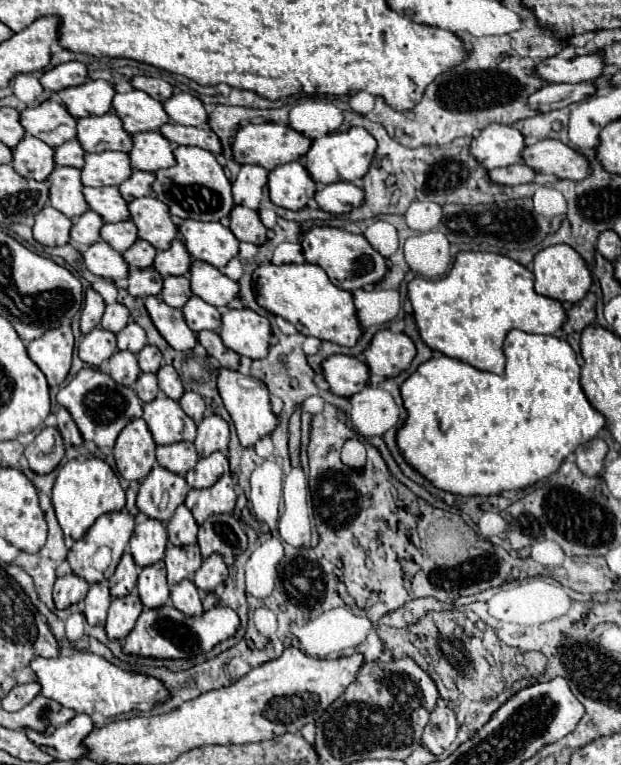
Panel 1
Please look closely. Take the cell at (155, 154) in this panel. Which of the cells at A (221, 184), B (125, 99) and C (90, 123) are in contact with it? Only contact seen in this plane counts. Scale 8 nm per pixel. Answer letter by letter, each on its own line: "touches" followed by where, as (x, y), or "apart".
A: touches (169, 166)
B: touches (144, 131)
C: touches (132, 145)

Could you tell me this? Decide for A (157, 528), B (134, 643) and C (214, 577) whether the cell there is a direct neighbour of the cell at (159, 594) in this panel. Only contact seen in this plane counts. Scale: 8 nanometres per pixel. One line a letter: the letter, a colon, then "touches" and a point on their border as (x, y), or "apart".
A: touches (151, 564)
B: touches (156, 607)
C: apart

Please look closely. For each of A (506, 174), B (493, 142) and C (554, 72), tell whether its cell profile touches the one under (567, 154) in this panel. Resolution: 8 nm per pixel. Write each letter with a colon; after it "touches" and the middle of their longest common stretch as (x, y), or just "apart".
A: touches (530, 167)
B: touches (522, 153)
C: apart

